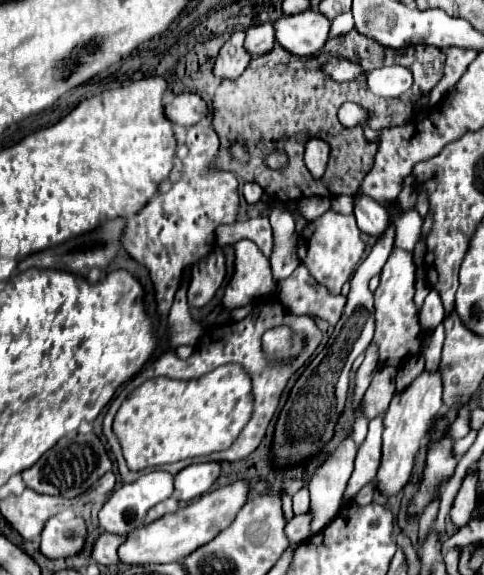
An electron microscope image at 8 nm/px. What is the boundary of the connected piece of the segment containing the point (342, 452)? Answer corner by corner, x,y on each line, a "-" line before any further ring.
352,436
340,442
340,446
318,466
318,470
312,474
308,482
310,508
314,512
312,534
320,532
342,506
344,490
354,470
356,458
356,446
350,438

